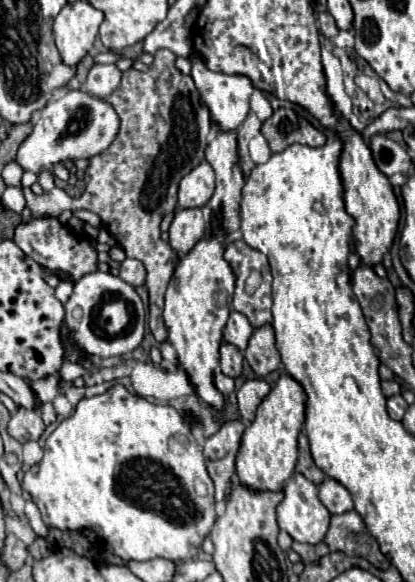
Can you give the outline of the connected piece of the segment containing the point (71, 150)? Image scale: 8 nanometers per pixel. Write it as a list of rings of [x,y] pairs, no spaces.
[[[68,90],[62,92],[56,100],[50,100],[36,116],[32,134],[20,144],[16,162],[24,170],[40,172],[40,168],[52,170],[52,164],[90,158],[108,148],[118,132],[120,120],[114,108],[98,96],[92,96],[84,90]]]

